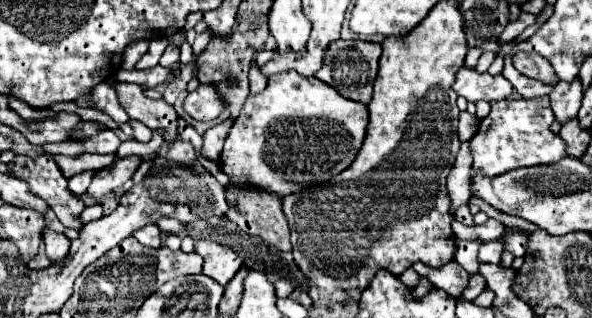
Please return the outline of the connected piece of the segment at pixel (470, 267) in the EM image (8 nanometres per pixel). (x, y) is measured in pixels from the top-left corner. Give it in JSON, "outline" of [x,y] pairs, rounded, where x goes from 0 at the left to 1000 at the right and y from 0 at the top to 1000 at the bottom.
{"outline":[[[774,752],[770,758],[770,827],[777,827],[791,858],[804,858],[807,852],[807,777],[814,770],[814,758],[787,758],[787,752]]]}

